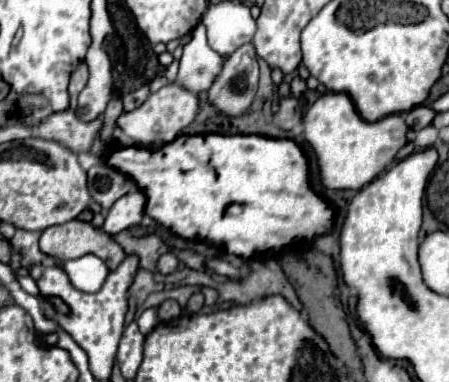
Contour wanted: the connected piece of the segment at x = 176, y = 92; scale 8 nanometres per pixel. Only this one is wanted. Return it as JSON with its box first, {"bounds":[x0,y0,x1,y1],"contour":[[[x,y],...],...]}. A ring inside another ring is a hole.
{"bounds":[117,82,201,150],"contour":[[[173,82],[173,84],[159,88],[157,92],[149,94],[149,98],[141,106],[137,106],[135,110],[123,112],[117,118],[117,126],[125,134],[129,134],[139,146],[155,150],[157,146],[173,142],[177,136],[181,136],[183,130],[197,118],[199,110],[201,110],[199,108],[199,94],[183,88],[179,82]]]}

